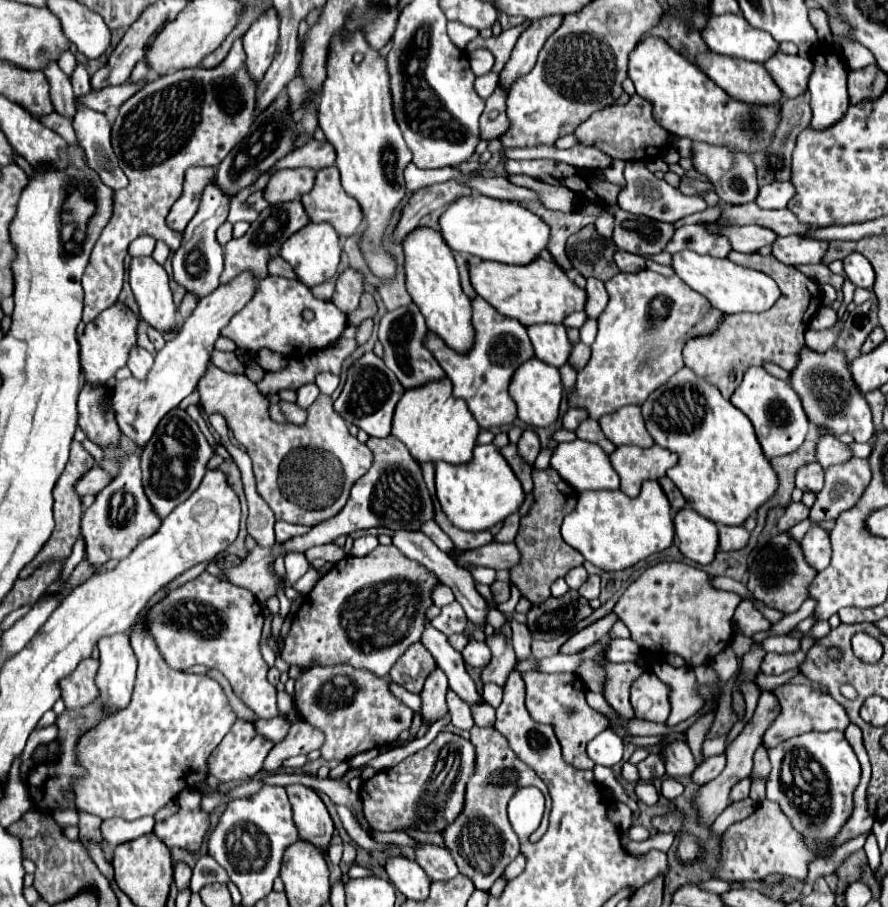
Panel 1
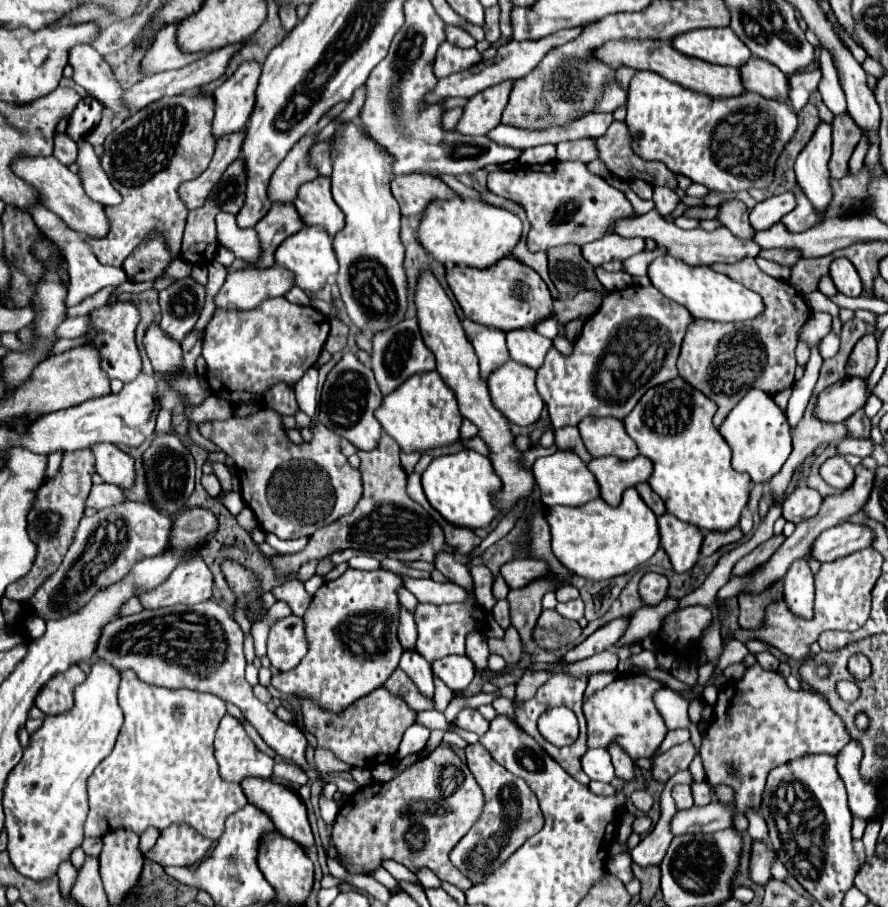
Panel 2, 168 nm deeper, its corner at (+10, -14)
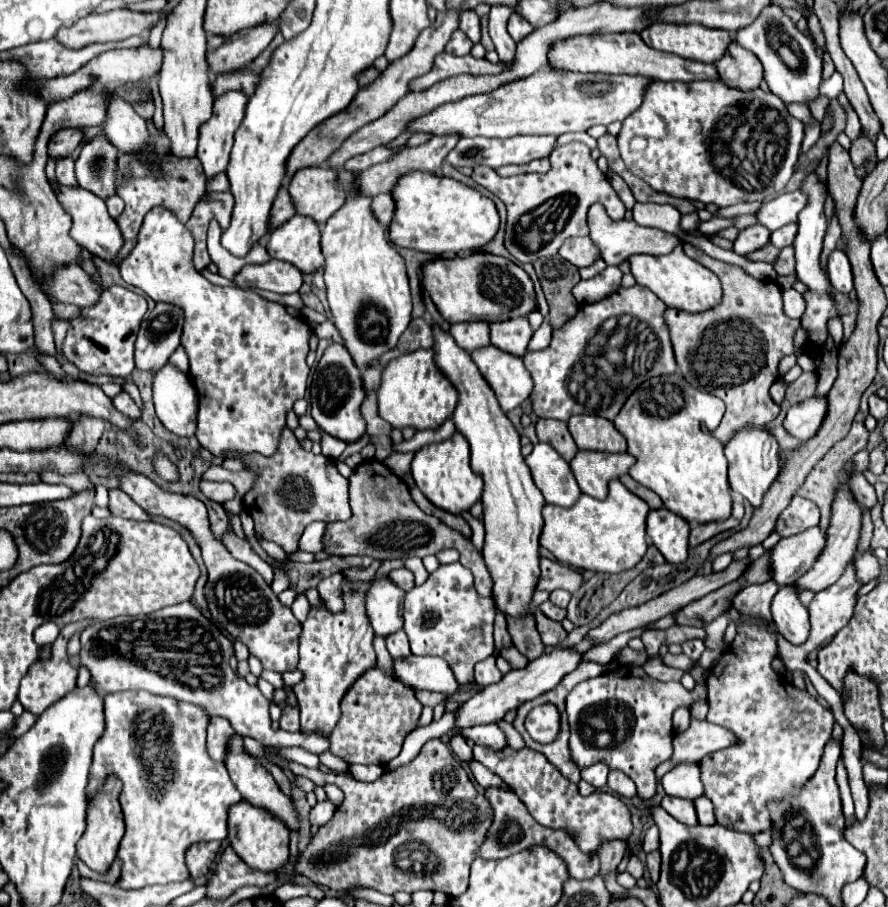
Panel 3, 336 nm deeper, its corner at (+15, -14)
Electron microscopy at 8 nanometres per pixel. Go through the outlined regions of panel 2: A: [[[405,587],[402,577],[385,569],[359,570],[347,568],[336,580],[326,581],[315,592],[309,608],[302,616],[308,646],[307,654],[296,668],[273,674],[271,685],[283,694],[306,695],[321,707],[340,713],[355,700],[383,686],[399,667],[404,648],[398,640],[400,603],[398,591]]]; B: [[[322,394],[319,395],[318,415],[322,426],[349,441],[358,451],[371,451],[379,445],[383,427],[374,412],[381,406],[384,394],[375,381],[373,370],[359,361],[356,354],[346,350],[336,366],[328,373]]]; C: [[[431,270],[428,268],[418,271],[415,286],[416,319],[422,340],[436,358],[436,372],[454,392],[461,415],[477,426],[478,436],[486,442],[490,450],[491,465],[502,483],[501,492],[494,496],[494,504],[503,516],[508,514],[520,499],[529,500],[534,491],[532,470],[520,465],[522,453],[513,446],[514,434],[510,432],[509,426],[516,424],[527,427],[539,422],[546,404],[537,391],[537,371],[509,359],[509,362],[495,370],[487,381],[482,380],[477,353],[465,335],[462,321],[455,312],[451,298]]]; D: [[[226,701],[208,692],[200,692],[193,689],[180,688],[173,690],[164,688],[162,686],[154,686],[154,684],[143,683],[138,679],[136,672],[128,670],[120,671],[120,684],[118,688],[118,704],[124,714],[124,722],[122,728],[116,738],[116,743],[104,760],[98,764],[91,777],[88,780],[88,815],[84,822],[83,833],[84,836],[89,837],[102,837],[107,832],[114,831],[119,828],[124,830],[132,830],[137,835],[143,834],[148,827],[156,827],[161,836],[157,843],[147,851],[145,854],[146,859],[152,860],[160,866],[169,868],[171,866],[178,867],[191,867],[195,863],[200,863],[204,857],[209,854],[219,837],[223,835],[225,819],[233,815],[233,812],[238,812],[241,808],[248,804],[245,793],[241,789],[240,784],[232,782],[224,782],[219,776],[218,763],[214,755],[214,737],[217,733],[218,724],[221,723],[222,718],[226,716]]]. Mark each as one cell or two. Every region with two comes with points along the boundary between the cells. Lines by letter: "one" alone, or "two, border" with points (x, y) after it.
A: one
B: one
C: two, border (486, 381), (492, 403), (510, 423)
D: two, border (160, 831), (172, 823), (185, 822), (212, 842)

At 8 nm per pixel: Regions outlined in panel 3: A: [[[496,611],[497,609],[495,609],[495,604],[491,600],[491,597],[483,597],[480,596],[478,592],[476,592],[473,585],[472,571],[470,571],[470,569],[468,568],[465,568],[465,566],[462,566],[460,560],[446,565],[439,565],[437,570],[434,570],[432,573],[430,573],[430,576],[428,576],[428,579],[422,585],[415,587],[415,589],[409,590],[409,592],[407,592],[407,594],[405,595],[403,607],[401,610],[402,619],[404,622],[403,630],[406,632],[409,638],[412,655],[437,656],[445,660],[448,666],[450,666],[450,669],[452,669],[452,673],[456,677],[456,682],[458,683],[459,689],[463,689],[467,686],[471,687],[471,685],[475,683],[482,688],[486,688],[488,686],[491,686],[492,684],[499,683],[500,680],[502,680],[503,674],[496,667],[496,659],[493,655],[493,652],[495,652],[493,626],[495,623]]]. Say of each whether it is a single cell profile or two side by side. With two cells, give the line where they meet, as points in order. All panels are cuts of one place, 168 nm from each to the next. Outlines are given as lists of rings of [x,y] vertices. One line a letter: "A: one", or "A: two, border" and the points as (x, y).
A: two, border (492, 655), (481, 659), (473, 668), (475, 682)

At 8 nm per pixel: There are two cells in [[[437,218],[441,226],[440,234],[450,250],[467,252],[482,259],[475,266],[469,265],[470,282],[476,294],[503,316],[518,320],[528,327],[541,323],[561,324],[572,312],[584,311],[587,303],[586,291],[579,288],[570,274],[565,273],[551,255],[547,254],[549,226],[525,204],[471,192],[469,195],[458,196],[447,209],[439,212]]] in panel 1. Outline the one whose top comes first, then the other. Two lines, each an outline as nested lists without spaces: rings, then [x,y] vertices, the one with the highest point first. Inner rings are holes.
[[[474,192],[458,196],[437,218],[440,234],[450,250],[504,265],[524,266],[534,262],[539,253],[546,252],[550,238],[549,226],[525,204]]]
[[[547,252],[539,253],[534,262],[524,266],[481,260],[475,266],[469,265],[468,272],[478,296],[503,316],[518,320],[526,327],[541,323],[561,324],[572,312],[584,311],[587,303],[586,291],[579,288]]]

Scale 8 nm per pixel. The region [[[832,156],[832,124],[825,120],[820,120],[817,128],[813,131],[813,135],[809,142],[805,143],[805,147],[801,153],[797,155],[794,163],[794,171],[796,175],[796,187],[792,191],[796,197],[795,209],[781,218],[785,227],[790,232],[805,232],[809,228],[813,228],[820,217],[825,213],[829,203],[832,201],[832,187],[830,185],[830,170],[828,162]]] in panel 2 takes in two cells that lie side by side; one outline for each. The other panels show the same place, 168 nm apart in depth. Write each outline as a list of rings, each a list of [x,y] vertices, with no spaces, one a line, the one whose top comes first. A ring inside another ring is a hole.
[[[820,120],[809,142],[794,163],[796,185],[802,188],[806,199],[813,204],[821,217],[832,201],[830,170],[828,162],[832,156],[832,124]]]
[[[796,186],[792,192],[796,197],[795,209],[785,214],[780,222],[785,224],[790,232],[805,232],[805,230],[809,230],[809,228],[818,224],[820,216],[814,211],[810,200],[806,199],[806,194],[802,191],[802,188]]]

